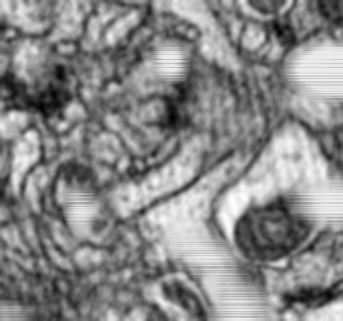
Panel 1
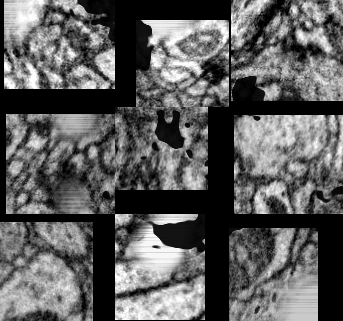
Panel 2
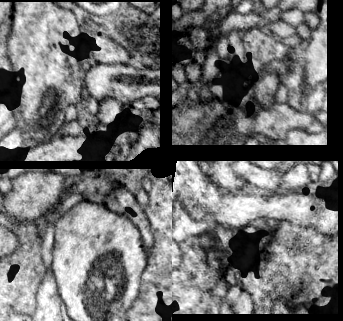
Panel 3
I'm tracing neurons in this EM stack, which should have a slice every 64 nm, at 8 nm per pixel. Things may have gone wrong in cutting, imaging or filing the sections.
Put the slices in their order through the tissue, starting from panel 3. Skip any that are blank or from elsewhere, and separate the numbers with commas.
3, 2, 1

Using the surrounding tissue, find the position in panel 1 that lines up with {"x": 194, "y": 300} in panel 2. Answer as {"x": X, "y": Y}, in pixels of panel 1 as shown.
{"x": 210, "y": 194}

